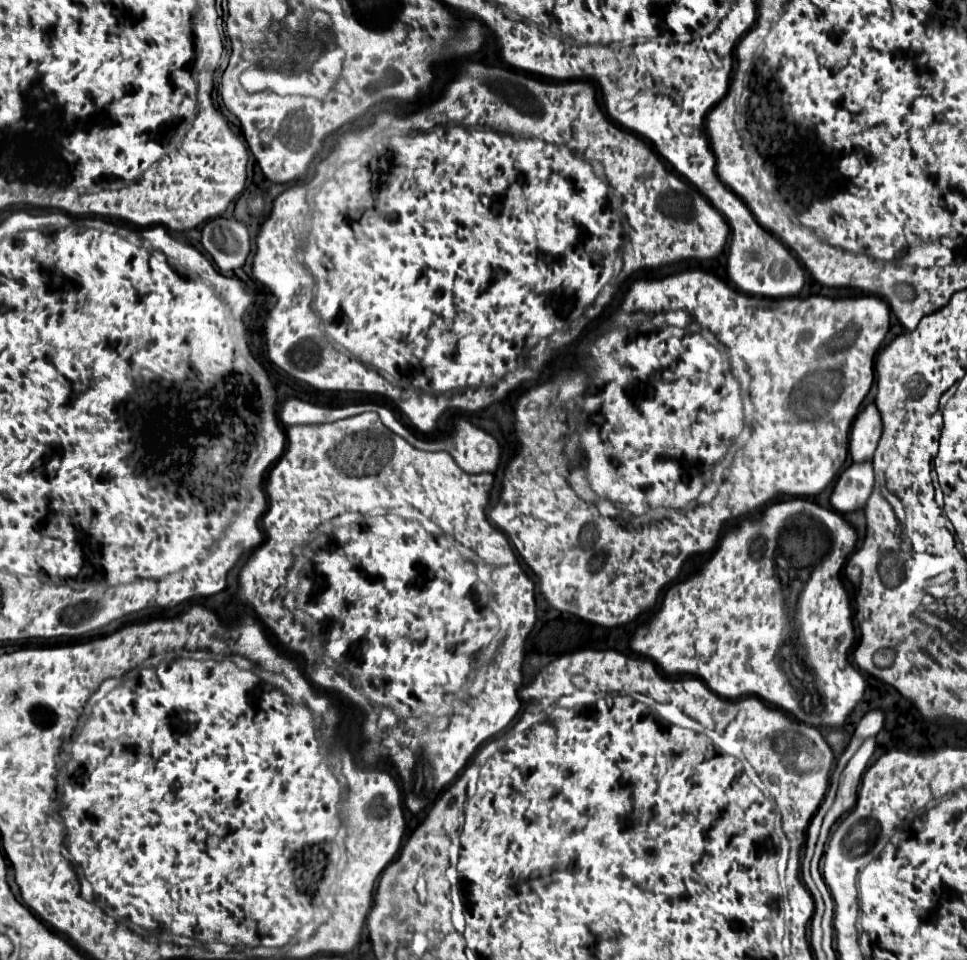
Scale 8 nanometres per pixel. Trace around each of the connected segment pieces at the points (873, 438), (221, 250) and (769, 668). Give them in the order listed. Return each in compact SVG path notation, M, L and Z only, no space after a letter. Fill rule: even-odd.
M874 402L866 404L864 410L856 416L850 432L850 454L854 462L872 458L876 444L882 434L882 418Z
M214 218L202 228L202 248L214 265L220 268L220 272L232 272L236 268L242 268L250 254L250 234L246 226L236 218Z
M806 498L774 502L758 518L744 520L740 526L730 528L708 560L686 580L666 590L660 608L636 628L630 648L658 664L666 676L688 674L700 678L722 698L736 700L742 696L758 696L808 726L842 728L866 692L864 676L850 662L856 632L850 594L842 580L842 566L854 552L856 542L858 530L836 510L828 510ZM802 648L808 648L810 670L806 668L806 652ZM794 672L814 674L814 692L804 692L804 702L800 702L798 690L792 686ZM830 676L836 676L834 692L830 690Z

